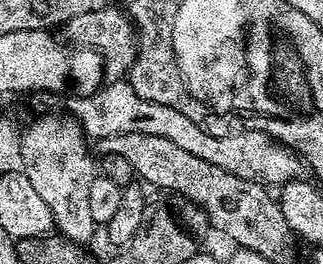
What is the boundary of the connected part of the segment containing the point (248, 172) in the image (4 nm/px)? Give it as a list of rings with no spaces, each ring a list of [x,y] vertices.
[[[128,81],[107,83],[91,95],[74,97],[71,100],[69,114],[82,124],[82,133],[90,141],[124,133],[165,137],[168,141],[176,141],[180,149],[208,161],[208,165],[216,165],[236,177],[263,185],[290,183],[303,174],[302,167],[304,171],[300,156],[266,132],[246,129],[237,135],[213,136],[179,110],[167,105],[158,105],[153,101],[144,101]]]

